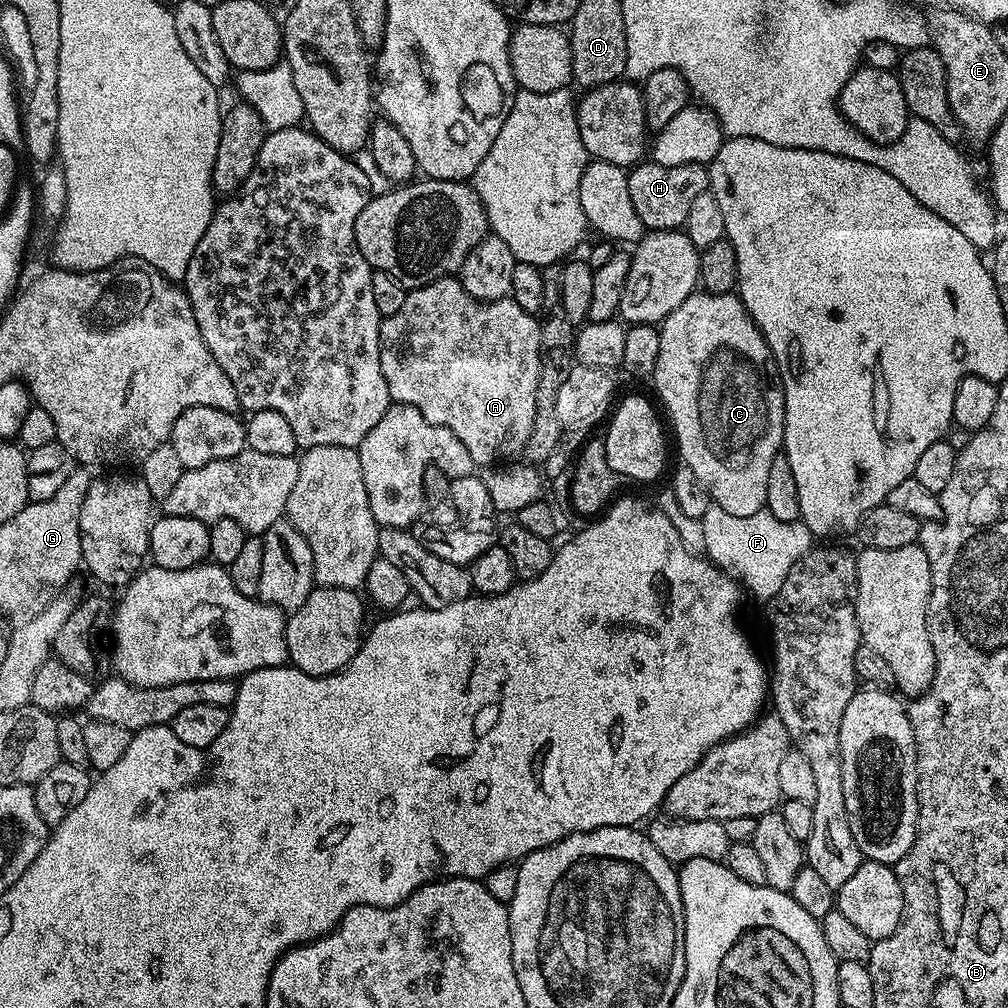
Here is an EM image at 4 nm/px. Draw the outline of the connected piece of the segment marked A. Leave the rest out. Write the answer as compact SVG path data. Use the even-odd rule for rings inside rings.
M455 275L443 276L429 284L423 284L420 288L413 288L408 292L406 302L402 302L402 310L398 314L390 314L383 317L380 322L380 361L382 362L382 374L386 378L388 393L393 401L398 404L414 406L426 418L426 422L446 426L466 446L473 465L492 466L497 462L507 461L515 452L523 453L528 445L531 431L534 430L535 420L535 395L538 391L539 378L539 334L541 321L535 315L522 306L518 306L511 300L490 300L481 302L466 294L466 290L460 285Z

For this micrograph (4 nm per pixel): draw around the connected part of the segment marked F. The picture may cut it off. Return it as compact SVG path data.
M709 503L699 524L705 534L703 551L707 557L717 568L739 581L747 591L749 588L753 598L761 602L771 600L778 590L782 590L786 574L790 574L794 564L814 547L812 532L804 523L800 520L780 522L766 510L749 516L735 516L726 514L722 506Z

